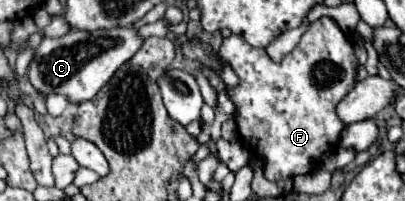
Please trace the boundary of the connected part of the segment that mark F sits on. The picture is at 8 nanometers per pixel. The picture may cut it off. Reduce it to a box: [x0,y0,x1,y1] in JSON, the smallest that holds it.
[220,18,358,180]

